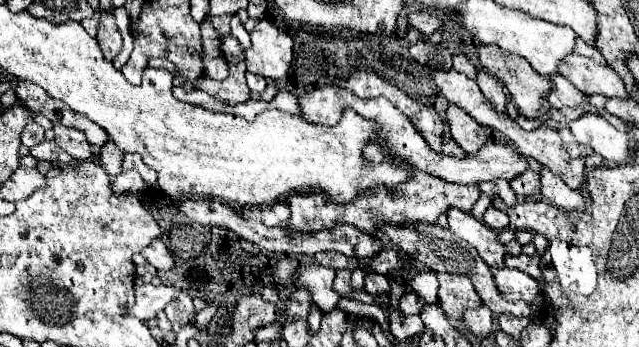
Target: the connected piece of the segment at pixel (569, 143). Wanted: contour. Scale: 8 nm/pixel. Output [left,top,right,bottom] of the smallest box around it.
[561,128,594,158]

